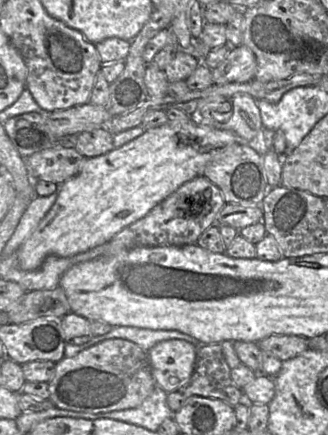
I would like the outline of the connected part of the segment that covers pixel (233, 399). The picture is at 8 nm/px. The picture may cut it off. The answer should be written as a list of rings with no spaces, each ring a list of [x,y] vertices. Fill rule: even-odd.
[[[220,344],[198,346],[190,379],[178,390],[167,393],[167,405],[176,412],[192,396],[219,399],[232,407],[245,403],[243,389],[233,383],[230,373]]]

